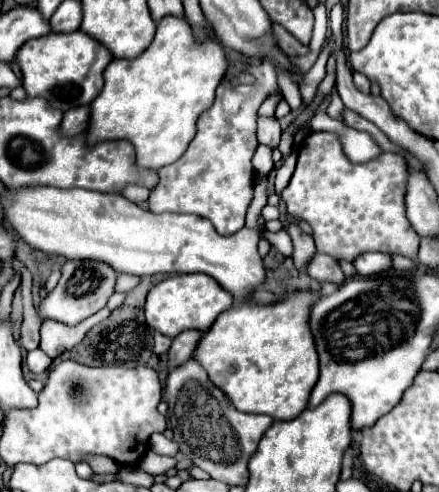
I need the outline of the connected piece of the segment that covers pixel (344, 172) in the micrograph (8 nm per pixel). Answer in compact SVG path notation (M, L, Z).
M309 133L303 139L297 169L283 189L281 199L285 201L287 213L293 217L301 217L313 229L313 239L319 253L333 257L335 261L353 263L357 255L367 251L381 251L389 255L403 255L409 259L417 257L421 237L413 231L405 217L405 193L407 193L407 177L409 165L401 155L381 153L377 159L367 163L351 163L343 153L343 145L337 133Z

